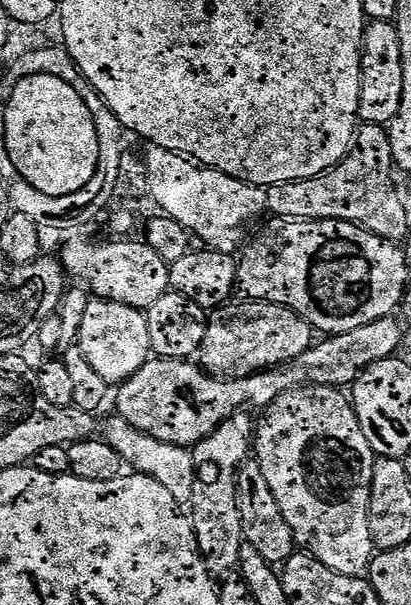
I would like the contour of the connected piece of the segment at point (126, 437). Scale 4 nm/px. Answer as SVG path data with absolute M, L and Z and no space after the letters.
M120 415L112 416L103 421L103 440L111 447L115 447L115 451L119 451L122 462L130 470L155 479L157 483L163 483L163 487L167 487L167 491L171 491L177 505L192 506L193 492L197 482L192 452L186 446L163 443L159 439L131 427L131 423L127 423L127 419L123 419Z

